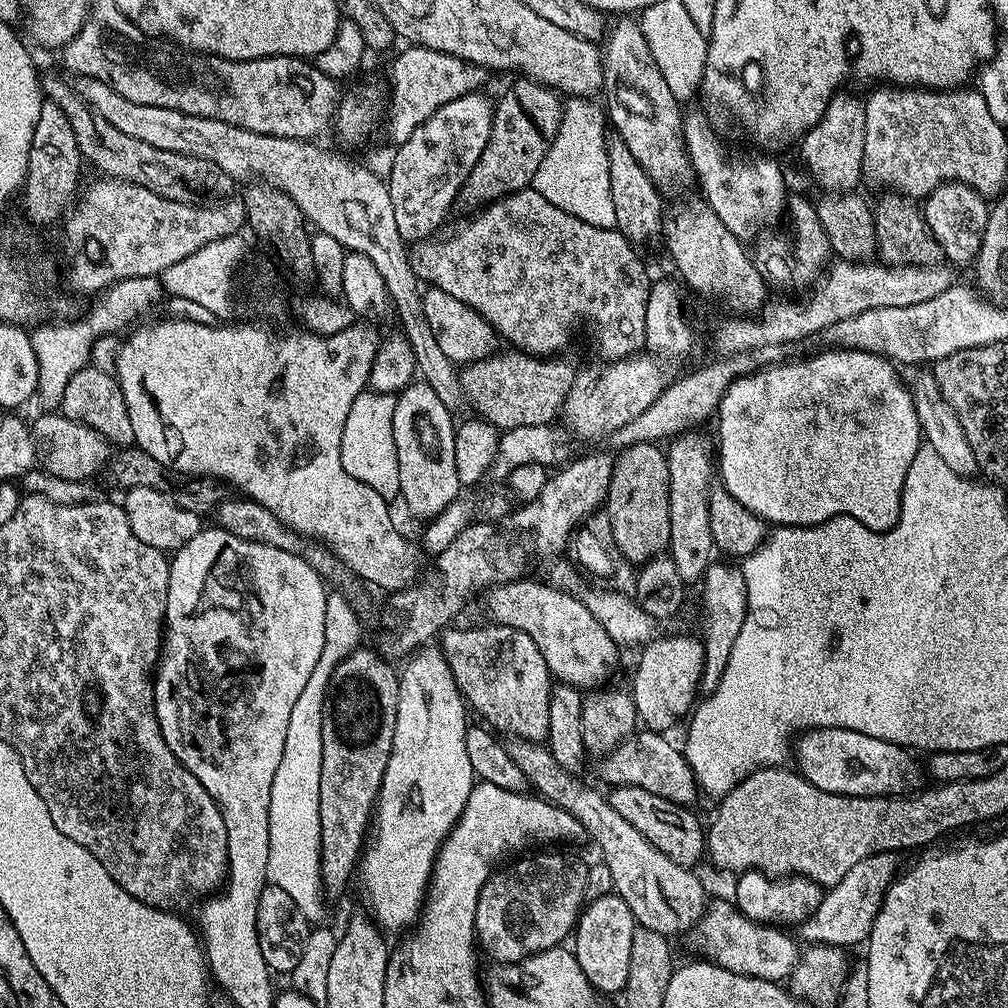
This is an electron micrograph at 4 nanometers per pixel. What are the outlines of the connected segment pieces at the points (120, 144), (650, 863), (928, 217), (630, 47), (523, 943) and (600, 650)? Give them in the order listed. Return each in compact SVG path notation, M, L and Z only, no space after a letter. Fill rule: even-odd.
M44 76L42 92L49 100L53 100L70 118L70 126L74 129L74 138L78 142L78 150L85 161L88 160L113 180L129 180L138 186L146 186L146 190L154 190L162 198L170 198L174 202L200 204L200 192L212 202L219 202L233 195L234 181L222 166L210 162L206 158L194 158L190 154L174 154L174 150L158 150L158 146L150 146L146 142L138 142L138 138L130 138L130 134L122 134L115 126L110 126L106 118L86 103L74 91L73 85L56 76Z
M512 738L507 741L506 747L510 758L514 758L518 768L526 774L529 785L543 799L550 800L562 810L574 814L574 818L578 818L578 822L582 822L585 833L596 839L596 844L600 847L601 854L604 855L604 864L608 867L608 876L612 879L613 886L616 887L613 888L615 895L620 896L626 902L626 906L630 906L639 927L649 928L669 938L675 938L679 932L684 932L687 928L688 931L695 929L704 917L704 909L708 907L710 897L704 893L704 884L692 873L691 867L674 862L662 849L654 846L633 824L626 818L622 818L619 807L615 803L612 805L599 792L599 790L601 791L599 787L591 788L590 785L583 784L580 778L573 773L562 770L562 766L558 766L558 762L554 762L554 754L550 754L550 750L543 743Z
M945 182L939 184L929 196L923 197L922 211L930 234L934 234L938 246L942 246L945 261L949 265L952 263L960 268L968 268L982 246L990 211L989 201L979 196L976 189L968 184Z
M620 18L616 25L611 25L602 44L604 68L609 81L616 80L612 88L612 97L606 103L606 116L616 127L618 138L630 146L630 154L638 158L642 170L660 190L661 197L676 196L683 188L693 187L694 173L692 160L688 157L688 146L684 141L685 113L680 112L681 101L670 94L670 86L666 86L666 78L662 78L662 70L658 70L658 62L654 62L654 54L650 54L650 42L646 42L646 34L642 34L640 20L636 18Z
M544 850L541 856L528 856L525 860L505 863L505 868L497 867L478 894L478 910L474 910L476 942L481 953L489 956L489 961L498 964L521 964L539 952L559 948L564 940L573 935L576 922L585 907L584 895L588 892L588 868L576 856L563 856L556 850Z
M528 579L512 580L487 589L488 612L492 615L489 617L497 624L530 634L542 658L546 658L549 673L559 683L573 684L581 690L596 690L607 685L616 668L618 645L602 630L602 622L598 622L573 593L548 582L539 584Z

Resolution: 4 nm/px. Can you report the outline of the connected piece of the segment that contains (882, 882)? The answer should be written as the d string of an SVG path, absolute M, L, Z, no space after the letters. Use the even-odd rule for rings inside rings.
M875 852L873 856L862 858L858 866L853 866L842 878L842 882L831 885L825 891L822 898L822 906L810 914L798 926L799 939L805 945L833 944L836 948L847 949L848 944L863 945L872 933L872 927L876 921L876 915L884 905L884 896L888 893L888 887L895 881L898 875L896 869L895 852Z

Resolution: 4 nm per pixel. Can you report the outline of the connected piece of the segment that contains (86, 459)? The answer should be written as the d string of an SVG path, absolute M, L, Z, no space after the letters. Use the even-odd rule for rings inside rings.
M53 410L38 417L36 421L31 421L30 427L39 467L58 478L91 481L92 475L96 471L97 475L114 455L113 445L108 443L105 436L90 430L90 426L66 418L59 411Z

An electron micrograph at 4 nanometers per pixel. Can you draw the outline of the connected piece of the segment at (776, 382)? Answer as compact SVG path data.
M830 348L820 350L817 356L812 356L809 360L800 360L797 364L780 364L777 368L768 368L765 372L760 370L733 381L724 391L718 409L718 421L720 420L718 476L719 479L720 476L724 479L723 491L729 492L739 504L746 506L746 510L750 510L772 526L814 528L836 516L849 516L854 518L857 524L864 524L870 530L889 532L900 521L900 499L904 497L904 483L913 471L912 463L920 452L920 444L922 448L916 400L904 389L896 371L898 368L893 361L886 360L878 354L870 354L857 348Z

